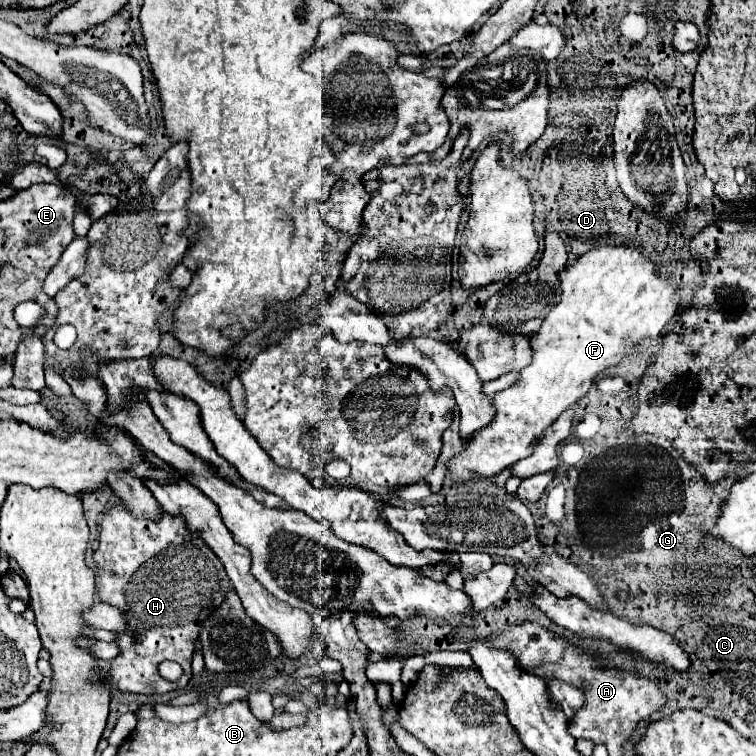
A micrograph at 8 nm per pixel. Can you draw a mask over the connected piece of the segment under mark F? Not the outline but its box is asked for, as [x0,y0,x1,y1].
[448,241,682,483]

